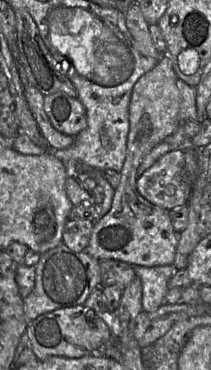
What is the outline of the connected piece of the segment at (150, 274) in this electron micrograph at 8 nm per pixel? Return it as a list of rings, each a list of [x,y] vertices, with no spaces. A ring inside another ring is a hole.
[[[132,265],[136,276],[142,283],[142,309],[144,312],[156,311],[167,304],[166,294],[170,290],[168,281],[177,270],[173,265],[145,267]]]

